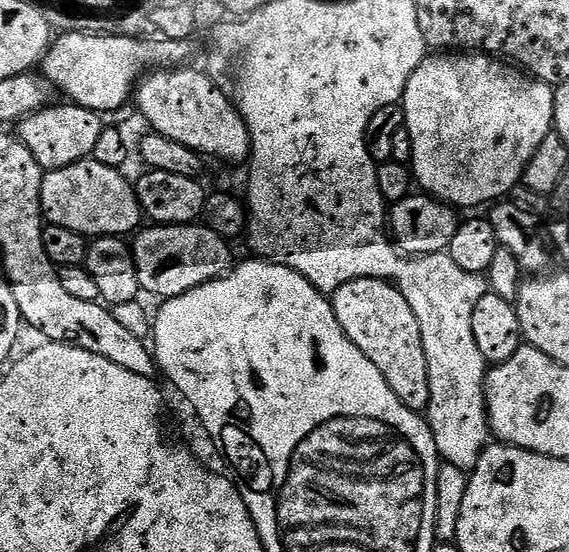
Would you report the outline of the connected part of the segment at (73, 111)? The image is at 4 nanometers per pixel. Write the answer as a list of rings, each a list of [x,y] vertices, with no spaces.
[[[70,101],[64,104],[64,107],[48,105],[28,119],[19,120],[17,124],[18,139],[29,149],[29,153],[33,153],[44,172],[59,170],[88,158],[105,126],[104,116],[100,112],[76,107]]]

